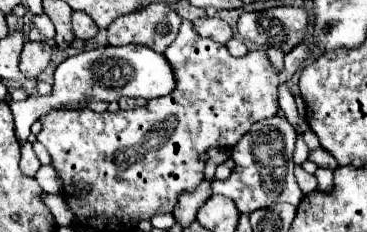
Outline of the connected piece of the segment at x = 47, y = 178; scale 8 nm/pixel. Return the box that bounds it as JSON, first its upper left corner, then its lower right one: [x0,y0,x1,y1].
[36,166,60,194]

